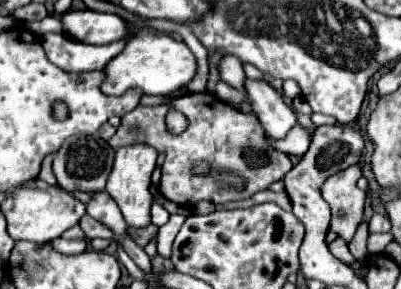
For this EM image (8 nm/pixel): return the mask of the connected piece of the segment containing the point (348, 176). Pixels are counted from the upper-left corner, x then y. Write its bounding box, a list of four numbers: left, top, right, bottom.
[322,166,366,242]

